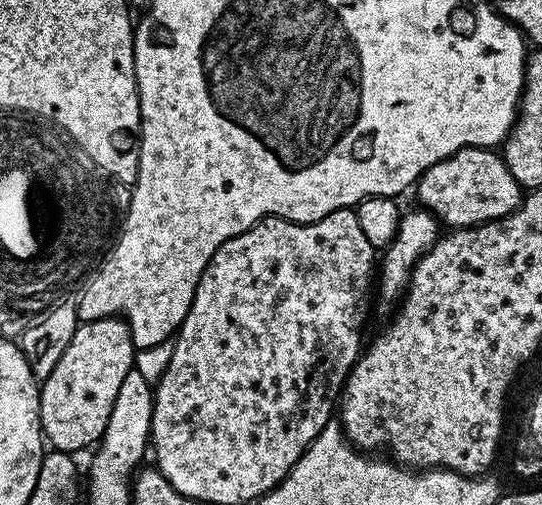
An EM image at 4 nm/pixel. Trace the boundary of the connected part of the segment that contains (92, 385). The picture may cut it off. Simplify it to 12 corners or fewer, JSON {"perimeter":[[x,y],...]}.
{"perimeter":[[124,320],[78,324],[39,385],[56,452],[100,441],[134,368]]}

